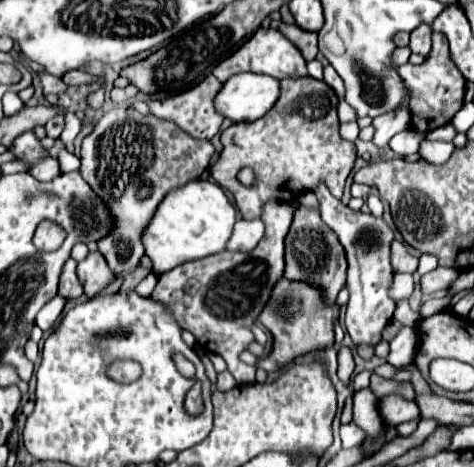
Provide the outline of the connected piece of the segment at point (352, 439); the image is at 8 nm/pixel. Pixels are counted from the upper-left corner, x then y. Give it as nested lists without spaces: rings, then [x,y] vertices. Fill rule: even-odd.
[[[349,422],[349,424],[341,426],[341,440],[343,440],[343,448],[361,446],[365,440],[365,432],[355,422]]]

